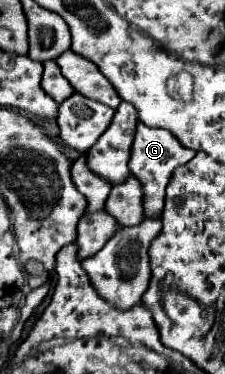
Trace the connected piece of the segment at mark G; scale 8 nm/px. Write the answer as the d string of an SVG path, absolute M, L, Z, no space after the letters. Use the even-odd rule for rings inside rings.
M138 125L136 127L136 135L134 135L134 143L132 143L132 151L130 151L130 173L140 181L142 185L142 205L144 205L144 213L146 217L158 217L164 205L164 193L166 193L166 185L174 173L176 167L188 163L196 153L182 147L178 143L178 139L166 131L166 129L152 129L146 125Z

